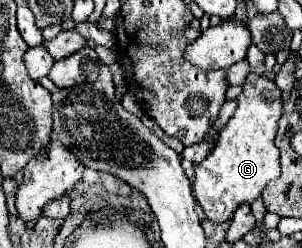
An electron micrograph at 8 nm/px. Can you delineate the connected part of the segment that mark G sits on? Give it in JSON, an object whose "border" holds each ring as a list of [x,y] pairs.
{"border":[[[249,74],[243,92],[237,96],[237,110],[227,126],[221,130],[213,152],[195,166],[193,194],[211,222],[227,222],[243,202],[253,202],[271,178],[279,178],[279,150],[273,140],[277,134],[277,122],[283,114],[281,90],[273,80],[257,74]]]}

